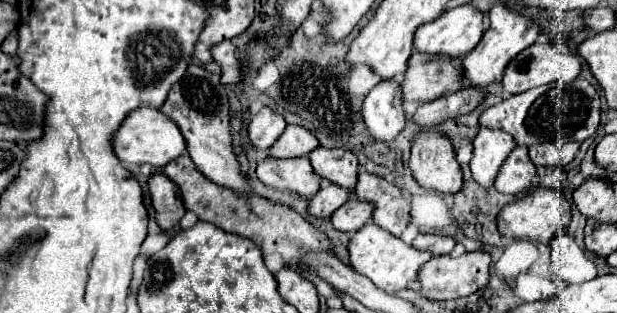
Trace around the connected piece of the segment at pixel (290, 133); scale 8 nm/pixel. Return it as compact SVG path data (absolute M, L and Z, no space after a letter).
M289 125L267 153L277 159L289 159L289 157L309 155L317 147L319 147L319 141L309 129L301 125Z

